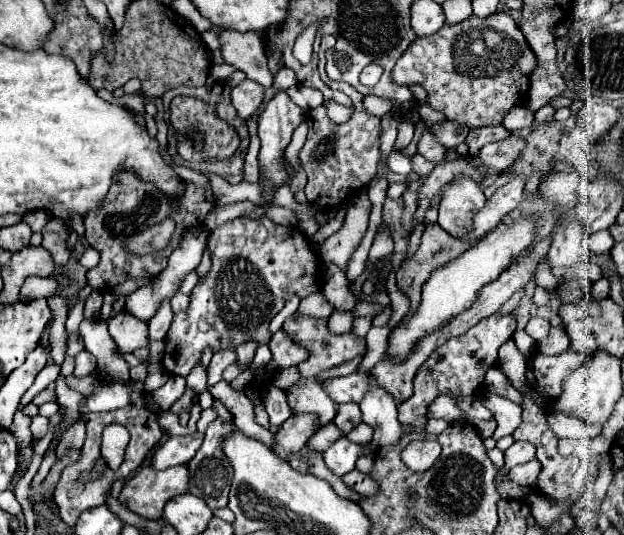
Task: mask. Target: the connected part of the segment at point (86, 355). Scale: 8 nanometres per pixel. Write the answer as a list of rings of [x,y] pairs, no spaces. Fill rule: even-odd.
[[[81,351],[75,355],[75,377],[83,377],[83,375],[89,375],[93,373],[97,367],[97,361],[95,357],[89,353],[89,351]]]

